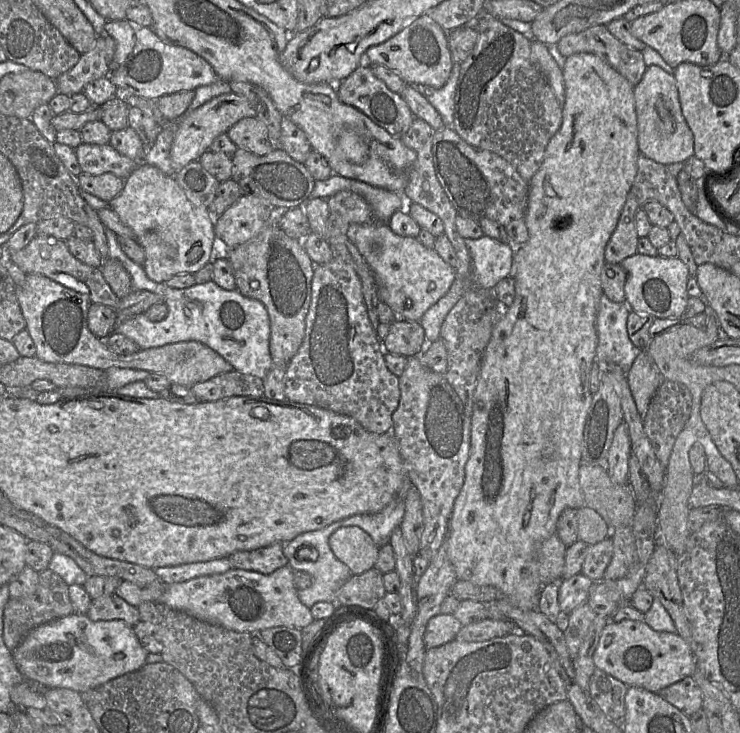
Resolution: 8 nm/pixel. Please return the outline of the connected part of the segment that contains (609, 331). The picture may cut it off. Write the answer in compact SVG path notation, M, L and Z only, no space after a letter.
M602 294L596 319L597 363L614 363L628 372L642 352L633 344L627 332L627 319L631 311L626 301L616 303Z

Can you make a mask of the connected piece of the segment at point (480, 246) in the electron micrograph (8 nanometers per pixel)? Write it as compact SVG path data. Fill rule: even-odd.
M487 236L465 242L472 260L474 281L478 286L494 290L500 280L512 276L516 249L511 243L502 243Z

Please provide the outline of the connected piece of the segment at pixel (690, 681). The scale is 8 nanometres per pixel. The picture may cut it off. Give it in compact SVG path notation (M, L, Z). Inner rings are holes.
M687 676L657 694L689 717L702 709L702 691L693 676Z

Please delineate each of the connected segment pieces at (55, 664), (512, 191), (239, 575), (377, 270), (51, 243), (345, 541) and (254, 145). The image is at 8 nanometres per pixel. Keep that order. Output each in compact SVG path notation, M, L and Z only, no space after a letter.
M73 613L33 629L12 651L12 656L26 680L45 688L66 688L81 694L140 669L148 651L140 644L133 627L123 620L92 621L85 614Z
M451 127L437 130L432 146L432 157L437 178L458 216L479 222L483 218L506 226L513 220L523 219L527 207L528 183L517 170L501 156L478 149L464 141Z
M288 565L269 575L233 568L222 574L200 576L181 583L165 585L155 581L145 588L123 580L114 593L135 607L145 601L161 602L172 609L235 632L256 633L278 626L302 629L314 621L310 608L298 597L294 570Z
M386 223L350 225L348 239L356 246L377 278L380 302L388 305L398 319L419 322L423 314L448 292L457 277L455 268L447 264L434 249L425 247L417 238L395 234Z
M37 234L23 249L7 253L6 261L10 264L12 270L18 268L25 274L40 274L66 288L85 294L91 303L106 305L114 310L119 306L120 298L114 294L105 281L101 268L91 267L76 259L70 253L66 240L50 235Z
M357 526L337 529L329 538L335 557L344 563L353 575L362 574L375 566L379 547Z
M256 117L241 119L227 131L227 135L238 148L256 155L266 155L275 148L266 126Z

